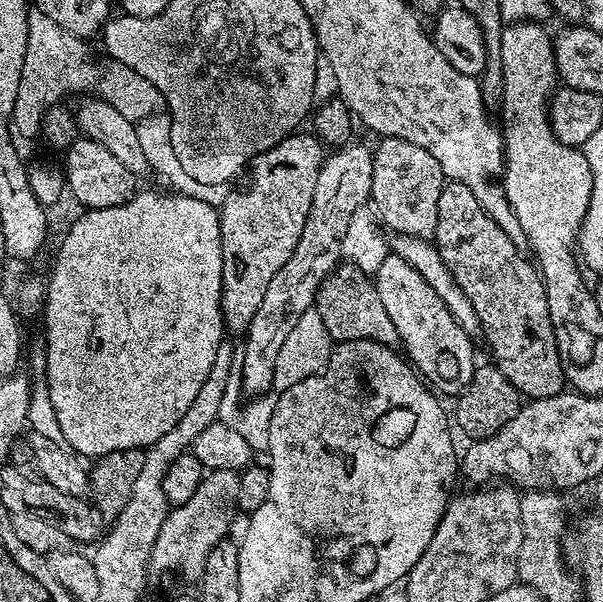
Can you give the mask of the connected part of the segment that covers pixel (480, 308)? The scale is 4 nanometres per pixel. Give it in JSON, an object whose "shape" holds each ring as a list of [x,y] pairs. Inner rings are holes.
{"shape":[[[455,181],[445,182],[442,189],[442,197],[438,197],[438,229],[436,230],[436,238],[434,240],[435,250],[438,252],[439,262],[448,266],[448,271],[452,274],[454,282],[460,286],[462,294],[468,298],[468,303],[472,306],[472,311],[476,314],[476,319],[480,322],[480,331],[484,334],[484,339],[488,342],[488,351],[492,354],[491,362],[499,369],[504,376],[509,379],[521,396],[527,397],[529,400],[554,397],[556,394],[563,392],[566,387],[566,380],[563,371],[562,361],[559,357],[558,345],[555,343],[555,326],[551,323],[550,308],[547,305],[547,293],[544,288],[544,281],[540,278],[540,272],[534,266],[531,258],[524,259],[524,255],[519,251],[517,240],[511,239],[501,227],[486,213],[486,209],[482,209],[482,205],[478,201],[478,197],[474,197],[474,193],[470,193],[470,189],[466,185]]]}

